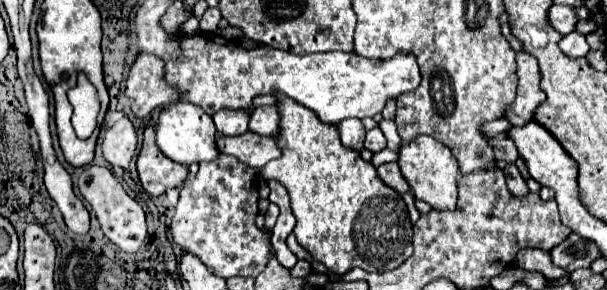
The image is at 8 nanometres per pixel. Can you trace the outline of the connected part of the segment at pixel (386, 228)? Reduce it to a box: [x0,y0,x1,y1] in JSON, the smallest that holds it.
[258,96,411,274]

